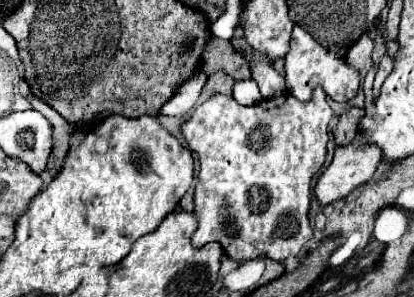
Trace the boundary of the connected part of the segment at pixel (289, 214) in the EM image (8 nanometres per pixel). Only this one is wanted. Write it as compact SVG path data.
M315 88L315 96L299 102L291 94L261 100L255 106L241 106L231 96L213 94L193 116L181 126L183 136L193 152L199 154L201 170L195 184L195 214L199 226L191 236L195 246L219 242L227 256L237 262L269 256L271 260L285 260L297 256L301 246L313 236L309 226L311 178L323 166L329 140L329 120L333 110L327 104L327 94Z

